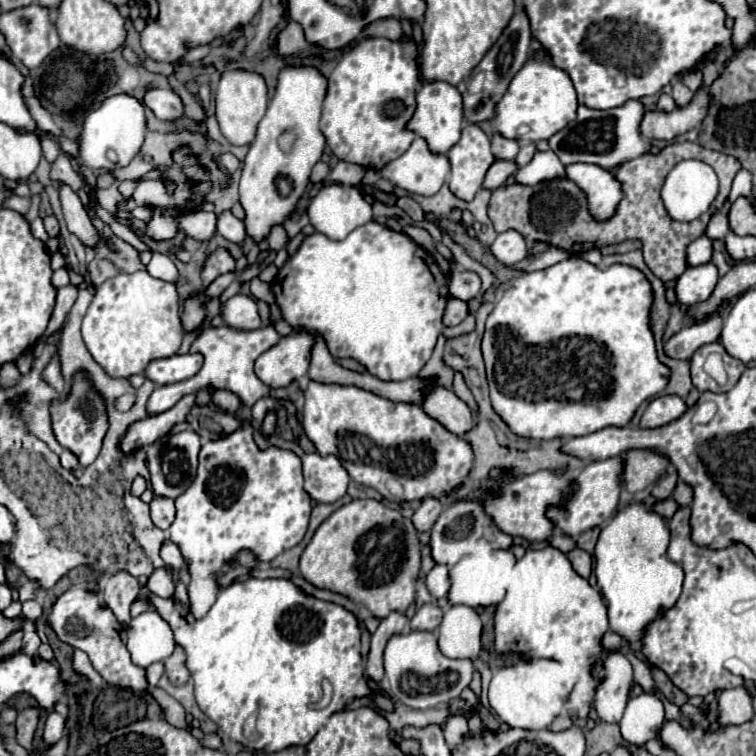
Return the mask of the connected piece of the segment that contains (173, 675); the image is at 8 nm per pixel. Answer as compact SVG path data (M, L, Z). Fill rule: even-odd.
M175 647L173 655L165 661L165 673L173 685L185 685L189 681L191 673L185 667L185 651L181 647Z

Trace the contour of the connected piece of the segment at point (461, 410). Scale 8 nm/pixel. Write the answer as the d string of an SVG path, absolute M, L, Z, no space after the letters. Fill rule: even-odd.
M445 387L433 389L427 395L423 407L429 417L437 419L451 433L463 435L469 429L473 429L473 413L469 411L467 403L461 401L453 391L449 391Z

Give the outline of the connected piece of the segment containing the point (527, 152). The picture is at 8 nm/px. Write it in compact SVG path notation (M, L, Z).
M525 143L525 145L521 145L521 149L519 149L517 157L515 157L515 163L517 163L517 167L523 167L523 165L527 165L527 163L531 161L533 153L535 153L535 143Z

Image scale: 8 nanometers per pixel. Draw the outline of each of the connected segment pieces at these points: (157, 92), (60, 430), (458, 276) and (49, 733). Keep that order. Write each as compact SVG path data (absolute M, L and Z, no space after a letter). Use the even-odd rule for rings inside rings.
M147 89L143 105L155 113L157 119L179 119L183 105L173 89Z
M77 373L75 383L71 387L71 395L65 399L59 399L51 405L51 419L53 419L53 431L57 441L69 449L71 453L77 455L81 461L81 467L87 467L95 461L101 449L103 435L107 431L107 413L105 413L105 403L97 395L97 391L91 387L89 379L83 373Z
M453 269L451 283L449 283L449 293L455 299L469 301L469 299L473 299L481 293L481 277L477 277L477 273L471 273L471 271Z
M57 711L49 713L45 729L43 729L43 741L45 743L57 743L65 733L65 717L61 717Z

